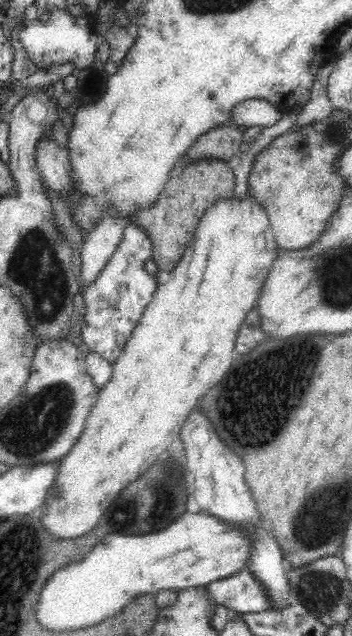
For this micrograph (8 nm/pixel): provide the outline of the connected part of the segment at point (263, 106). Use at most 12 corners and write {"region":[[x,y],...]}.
{"region":[[267,100],[232,108],[232,124],[277,125],[283,113]]}

